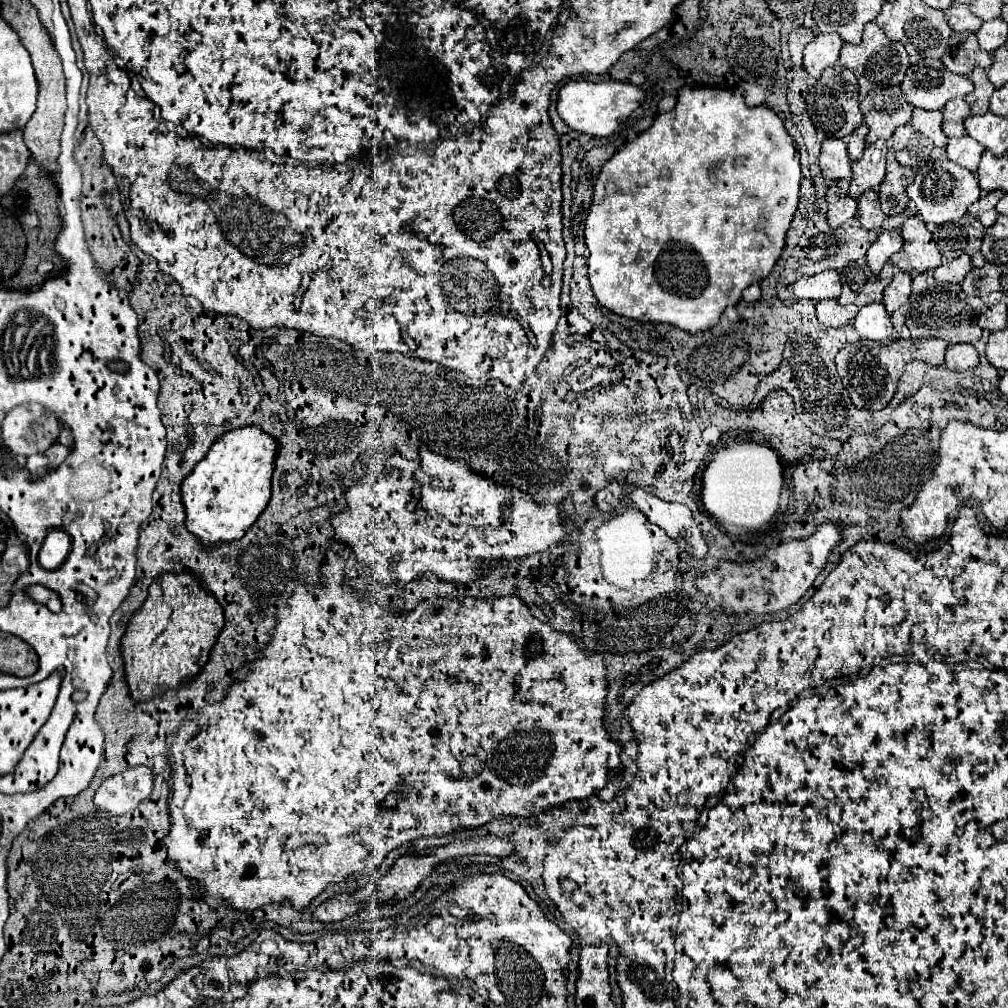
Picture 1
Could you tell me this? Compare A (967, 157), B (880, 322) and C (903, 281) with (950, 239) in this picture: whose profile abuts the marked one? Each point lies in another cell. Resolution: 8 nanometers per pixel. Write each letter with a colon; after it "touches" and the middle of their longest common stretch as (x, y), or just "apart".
A: apart
B: apart
C: apart

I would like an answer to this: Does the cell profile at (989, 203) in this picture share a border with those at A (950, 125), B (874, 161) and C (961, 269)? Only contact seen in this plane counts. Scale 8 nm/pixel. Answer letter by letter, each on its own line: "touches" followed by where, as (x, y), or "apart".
A: apart
B: apart
C: apart

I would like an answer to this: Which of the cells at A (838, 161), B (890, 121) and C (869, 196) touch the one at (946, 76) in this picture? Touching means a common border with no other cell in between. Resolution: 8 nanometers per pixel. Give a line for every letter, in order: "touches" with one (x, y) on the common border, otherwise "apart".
A: apart
B: touches (905, 96)
C: apart

